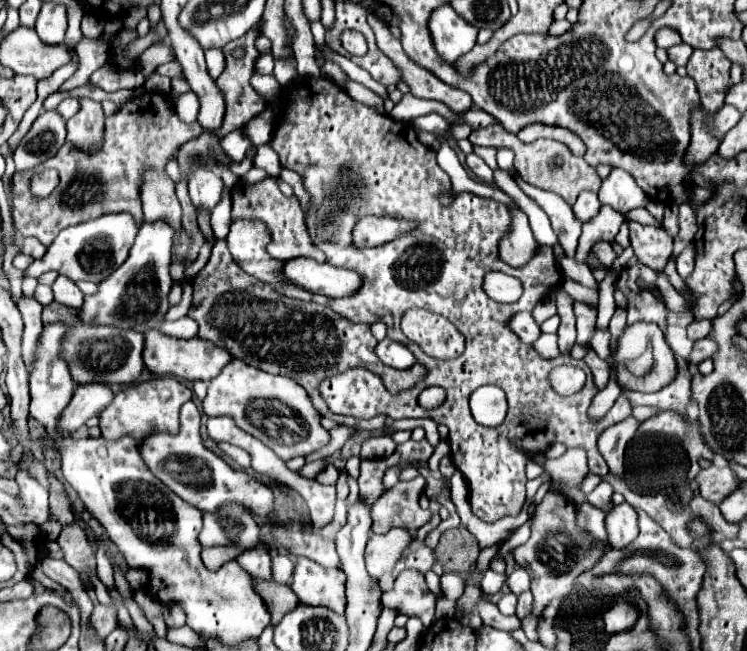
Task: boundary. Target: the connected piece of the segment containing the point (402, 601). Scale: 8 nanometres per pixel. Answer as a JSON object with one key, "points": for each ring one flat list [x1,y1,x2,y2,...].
{"points":[[404,569,396,581,394,587,382,595,384,607,394,607,400,613,408,617,420,617,424,627,430,627,434,617,434,605,436,597,428,589,426,579,416,569]]}

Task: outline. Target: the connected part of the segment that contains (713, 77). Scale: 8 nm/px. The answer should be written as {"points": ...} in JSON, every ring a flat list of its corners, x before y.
{"points":[[694,49,688,59,688,75,694,79,700,103,708,113,716,113,724,105,724,95,730,85,730,59,720,49]]}

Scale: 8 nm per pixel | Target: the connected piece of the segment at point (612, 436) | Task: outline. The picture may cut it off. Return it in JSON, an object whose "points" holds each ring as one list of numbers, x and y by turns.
{"points":[[630,415,628,419,612,425,610,429,606,429,600,435,598,449,600,449,602,457,606,459,610,471,622,475,622,469,624,469,624,447,634,437,638,427,640,427,640,421,634,415]]}

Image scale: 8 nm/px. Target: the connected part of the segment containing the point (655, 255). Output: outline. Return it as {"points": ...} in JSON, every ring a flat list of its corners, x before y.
{"points":[[630,221,628,229,636,259,654,271,662,271,672,255,672,237,666,233,666,229,636,221]]}

